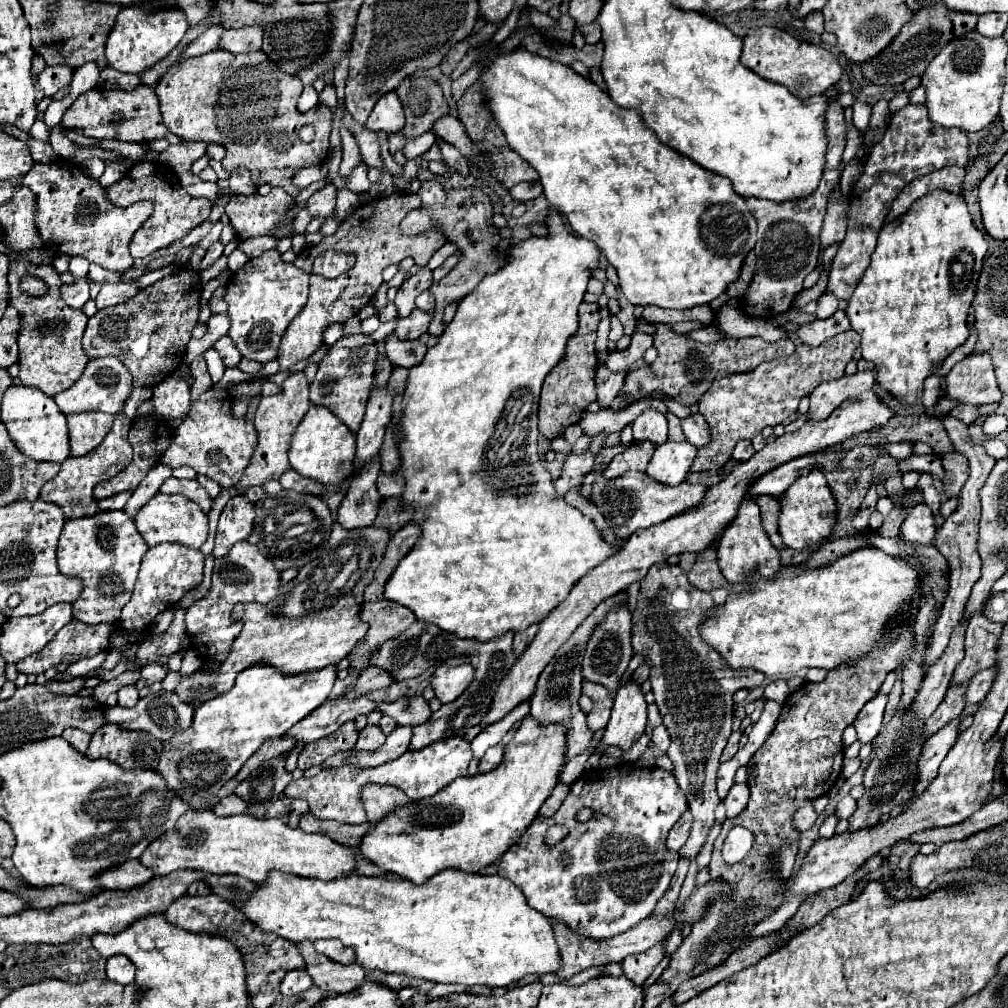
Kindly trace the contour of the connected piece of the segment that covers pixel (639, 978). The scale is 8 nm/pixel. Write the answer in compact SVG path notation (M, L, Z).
M651 947L651 951L629 955L627 959L621 961L623 975L631 979L635 985L643 985L643 981L651 975L651 971L661 959L663 959L663 947Z

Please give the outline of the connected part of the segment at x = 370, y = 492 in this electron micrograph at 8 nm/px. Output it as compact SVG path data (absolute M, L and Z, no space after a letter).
M375 457L351 483L347 495L339 505L339 525L343 529L363 529L371 527L377 515L381 495L377 491L377 477L379 477L379 457Z

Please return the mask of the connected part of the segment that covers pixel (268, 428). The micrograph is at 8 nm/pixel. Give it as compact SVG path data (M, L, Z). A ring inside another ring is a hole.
M291 373L283 385L281 391L269 397L261 397L257 413L255 413L255 431L257 431L257 445L253 451L253 457L247 465L247 469L241 475L239 487L251 487L251 485L261 485L267 479L279 479L279 475L289 467L287 451L289 451L289 441L291 433L307 413L311 401L309 401L309 383L303 373Z

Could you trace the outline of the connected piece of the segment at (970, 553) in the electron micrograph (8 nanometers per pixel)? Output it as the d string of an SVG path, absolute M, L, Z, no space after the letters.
M949 417L949 419L943 419L943 425L949 433L949 439L953 441L955 449L965 453L969 457L969 465L971 465L971 475L961 491L961 501L959 501L959 507L957 511L945 519L945 523L935 531L935 539L933 539L933 545L943 553L943 557L947 559L949 563L949 593L947 593L947 599L943 603L943 609L941 609L941 615L933 627L933 633L931 633L931 641L927 645L927 651L923 655L923 671L929 671L937 659L945 653L947 649L947 643L949 643L949 637L953 633L953 629L957 627L961 615L963 615L963 607L967 603L967 595L971 591L971 587L975 585L975 581L979 579L979 553L977 553L977 531L979 531L979 515L981 515L981 505L979 505L979 489L983 487L987 475L991 473L993 465L995 465L995 459L989 457L981 445L976 445L969 441L969 433L967 433L967 425Z

